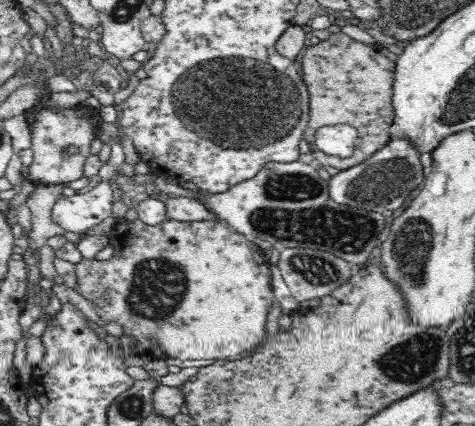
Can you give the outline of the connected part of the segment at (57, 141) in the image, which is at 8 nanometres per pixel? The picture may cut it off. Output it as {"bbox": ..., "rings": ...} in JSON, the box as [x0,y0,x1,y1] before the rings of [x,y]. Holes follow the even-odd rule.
{"bbox":[22,101,102,187],"rings":[[[38,101],[32,109],[28,110],[25,114],[28,124],[31,130],[31,146],[32,149],[32,162],[28,165],[24,165],[22,168],[23,178],[26,181],[34,182],[34,184],[42,185],[56,185],[59,184],[61,187],[63,184],[68,182],[74,182],[84,176],[84,163],[86,158],[90,156],[90,145],[93,140],[98,139],[96,133],[99,132],[100,122],[102,117],[100,116],[99,110],[92,109],[83,105],[82,103],[73,106],[72,108],[46,108],[41,105]],[[69,146],[75,146],[78,148],[78,152],[69,155],[66,149]]]}

